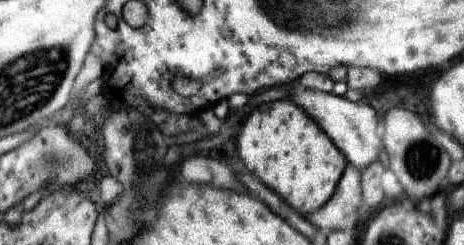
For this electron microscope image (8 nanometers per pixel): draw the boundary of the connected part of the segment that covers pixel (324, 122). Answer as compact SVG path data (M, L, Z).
M306 89L302 92L294 90L290 92L290 100L300 106L320 128L328 134L328 138L338 146L348 164L355 166L360 172L371 162L378 160L379 152L382 148L381 138L378 138L378 118L376 111L370 108L364 101L352 102L346 97L336 96L334 93L328 94L322 91Z

